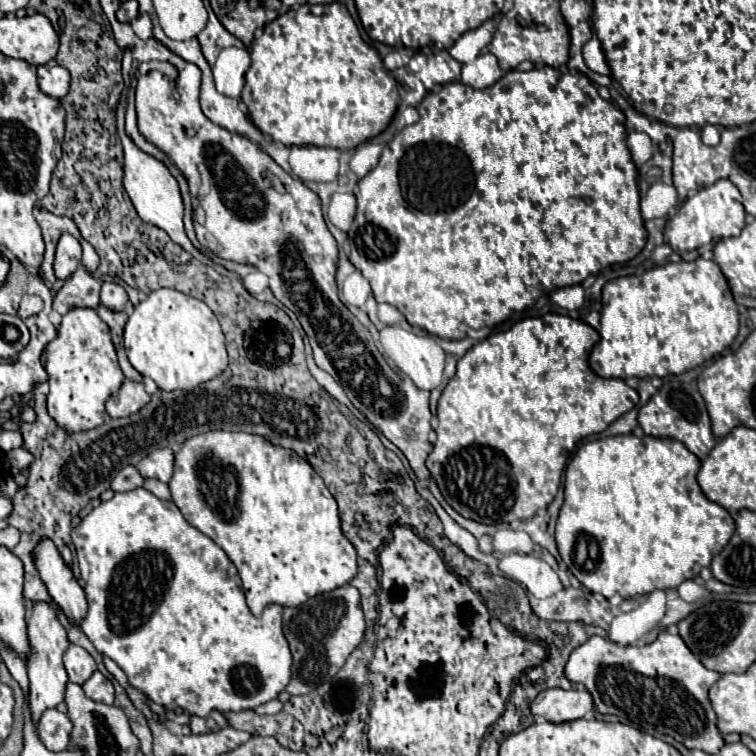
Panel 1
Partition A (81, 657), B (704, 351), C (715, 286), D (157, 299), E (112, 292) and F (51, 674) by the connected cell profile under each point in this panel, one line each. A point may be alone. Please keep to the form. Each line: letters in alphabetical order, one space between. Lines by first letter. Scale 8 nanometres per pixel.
A
B C
D
E
F

